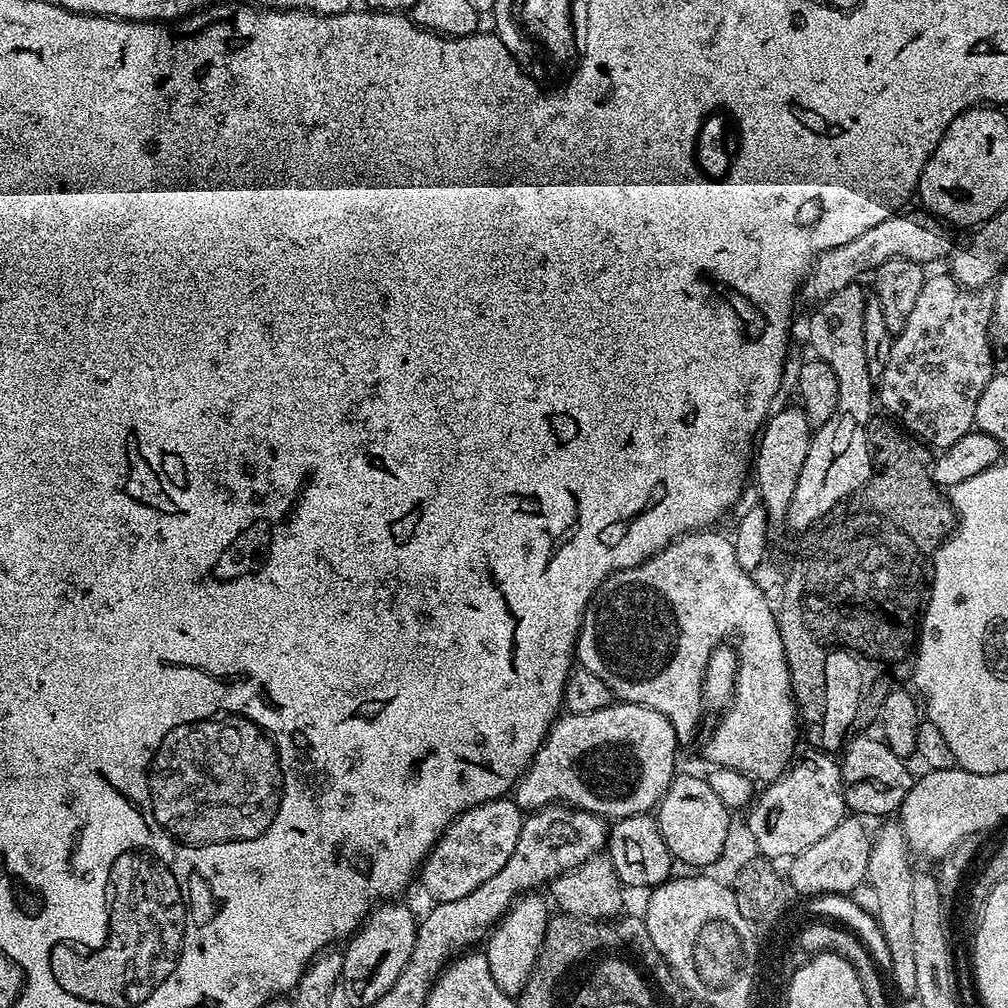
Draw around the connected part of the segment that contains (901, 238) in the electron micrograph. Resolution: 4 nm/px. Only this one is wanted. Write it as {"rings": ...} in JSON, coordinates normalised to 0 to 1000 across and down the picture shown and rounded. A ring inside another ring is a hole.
{"rings":[[[905,210],[902,214],[887,212],[879,216],[879,220],[871,220],[867,228],[851,232],[847,240],[839,240],[839,244],[827,244],[827,248],[821,248],[810,255],[805,268],[794,283],[793,293],[797,297],[799,294],[804,300],[803,303],[809,304],[823,296],[823,292],[831,292],[831,288],[850,281],[856,270],[864,271],[880,258],[899,257],[916,264],[922,264],[928,258],[939,259],[946,246],[946,241],[944,242],[943,236],[940,235],[941,223],[924,212],[913,210]]]}

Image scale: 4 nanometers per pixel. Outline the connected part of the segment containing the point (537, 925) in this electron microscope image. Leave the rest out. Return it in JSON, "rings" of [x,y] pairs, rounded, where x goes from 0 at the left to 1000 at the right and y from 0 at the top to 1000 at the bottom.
{"rings":[[[521,887],[515,890],[482,930],[482,938],[484,937],[482,947],[486,966],[500,985],[509,990],[515,989],[517,982],[522,978],[530,962],[528,948],[536,943],[542,927],[546,908],[545,894],[543,892],[540,894],[538,890],[532,888],[536,887]]]}

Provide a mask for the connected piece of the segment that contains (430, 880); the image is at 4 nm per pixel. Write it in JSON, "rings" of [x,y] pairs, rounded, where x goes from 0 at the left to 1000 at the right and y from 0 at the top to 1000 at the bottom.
{"rings":[[[497,792],[470,800],[449,813],[415,865],[415,873],[421,876],[430,894],[433,897],[454,895],[454,891],[462,891],[466,883],[474,883],[478,875],[490,871],[490,867],[506,855],[506,847],[510,847],[510,839],[514,839],[514,827],[518,827],[520,811],[521,807],[511,793]]]}

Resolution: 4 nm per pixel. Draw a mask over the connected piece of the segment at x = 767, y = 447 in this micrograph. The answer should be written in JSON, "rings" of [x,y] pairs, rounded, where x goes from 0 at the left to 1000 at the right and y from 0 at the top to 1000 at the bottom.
{"rings":[[[793,403],[767,408],[752,434],[748,444],[748,480],[754,487],[753,499],[762,510],[763,517],[777,517],[782,511],[784,494],[788,494],[788,485],[792,483],[792,470],[796,470],[796,461],[804,446],[808,426],[802,420],[798,406]]]}

